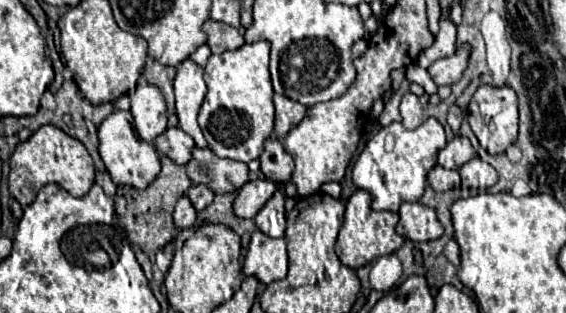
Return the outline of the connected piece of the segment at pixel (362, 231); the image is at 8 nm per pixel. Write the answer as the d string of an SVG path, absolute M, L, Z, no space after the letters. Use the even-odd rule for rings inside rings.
M357 190L349 200L347 200L347 210L345 210L345 220L343 220L343 228L337 236L337 244L335 244L335 252L339 256L339 260L357 270L361 266L365 266L367 262L373 262L379 256L385 254L393 254L397 252L405 238L399 236L395 232L395 226L399 222L399 214L389 212L389 210L373 210L371 208L371 194L367 190Z

